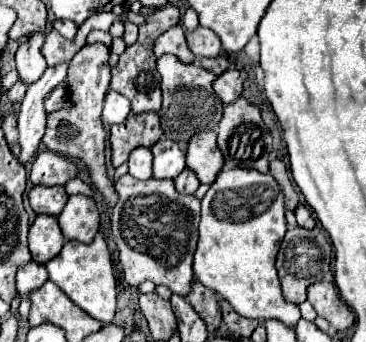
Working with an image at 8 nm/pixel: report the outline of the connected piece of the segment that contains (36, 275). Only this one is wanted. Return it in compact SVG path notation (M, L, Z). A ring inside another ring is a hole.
M34 261L26 263L24 267L18 269L18 275L16 275L16 289L18 289L18 295L20 295L20 317L24 321L28 321L28 313L30 313L30 295L32 291L40 289L40 285L44 285L48 281L48 271L44 265L38 265Z

